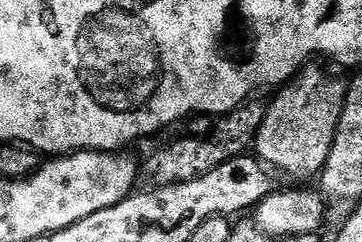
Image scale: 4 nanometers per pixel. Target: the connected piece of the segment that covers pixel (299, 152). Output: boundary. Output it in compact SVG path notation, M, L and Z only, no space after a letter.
M316 65L301 70L295 79L279 88L277 95L280 96L272 104L270 102L267 104L264 120L256 134L254 151L260 162L272 169L277 167L282 174L289 175L292 179L315 180L323 171L326 161L330 157L330 149L334 145L338 121L342 117L345 90L343 82L340 84L334 76L319 71Z

